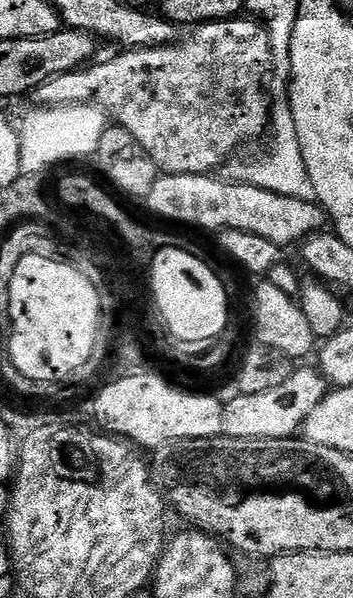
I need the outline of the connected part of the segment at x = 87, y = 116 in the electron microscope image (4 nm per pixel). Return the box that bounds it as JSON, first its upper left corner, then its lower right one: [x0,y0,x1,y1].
[19,104,107,176]

